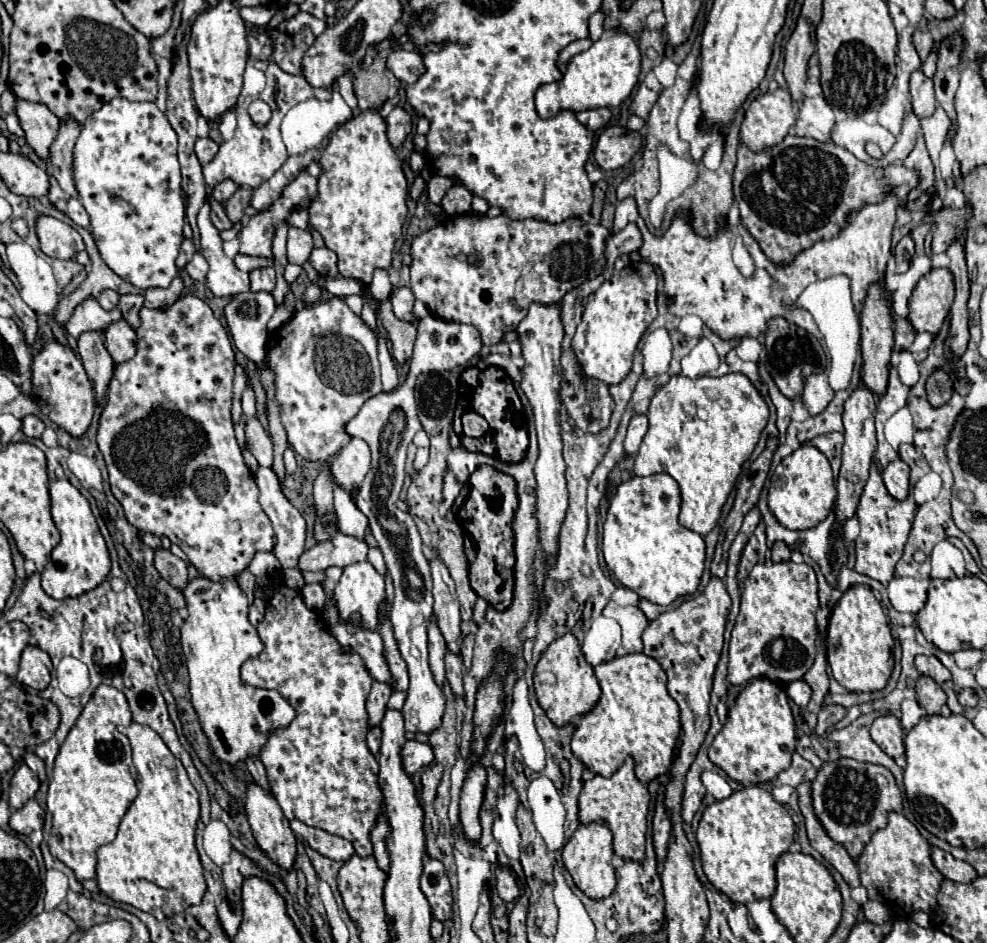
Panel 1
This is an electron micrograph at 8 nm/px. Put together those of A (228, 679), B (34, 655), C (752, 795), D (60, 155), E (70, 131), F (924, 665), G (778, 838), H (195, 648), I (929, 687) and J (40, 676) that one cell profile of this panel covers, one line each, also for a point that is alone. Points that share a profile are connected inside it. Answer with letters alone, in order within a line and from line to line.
A H
B J
C G
D E
F
I

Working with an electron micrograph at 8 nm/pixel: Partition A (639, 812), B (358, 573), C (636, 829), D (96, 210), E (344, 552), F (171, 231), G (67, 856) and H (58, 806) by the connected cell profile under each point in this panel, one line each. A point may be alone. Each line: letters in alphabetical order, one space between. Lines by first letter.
A C
B
D F
E
G H

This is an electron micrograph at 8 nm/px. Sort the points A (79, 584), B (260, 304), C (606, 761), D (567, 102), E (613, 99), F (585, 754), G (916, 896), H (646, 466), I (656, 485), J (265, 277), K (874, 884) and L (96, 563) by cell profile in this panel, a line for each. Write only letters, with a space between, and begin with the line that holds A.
A L
B
C F
D E
G K
H
I
J

